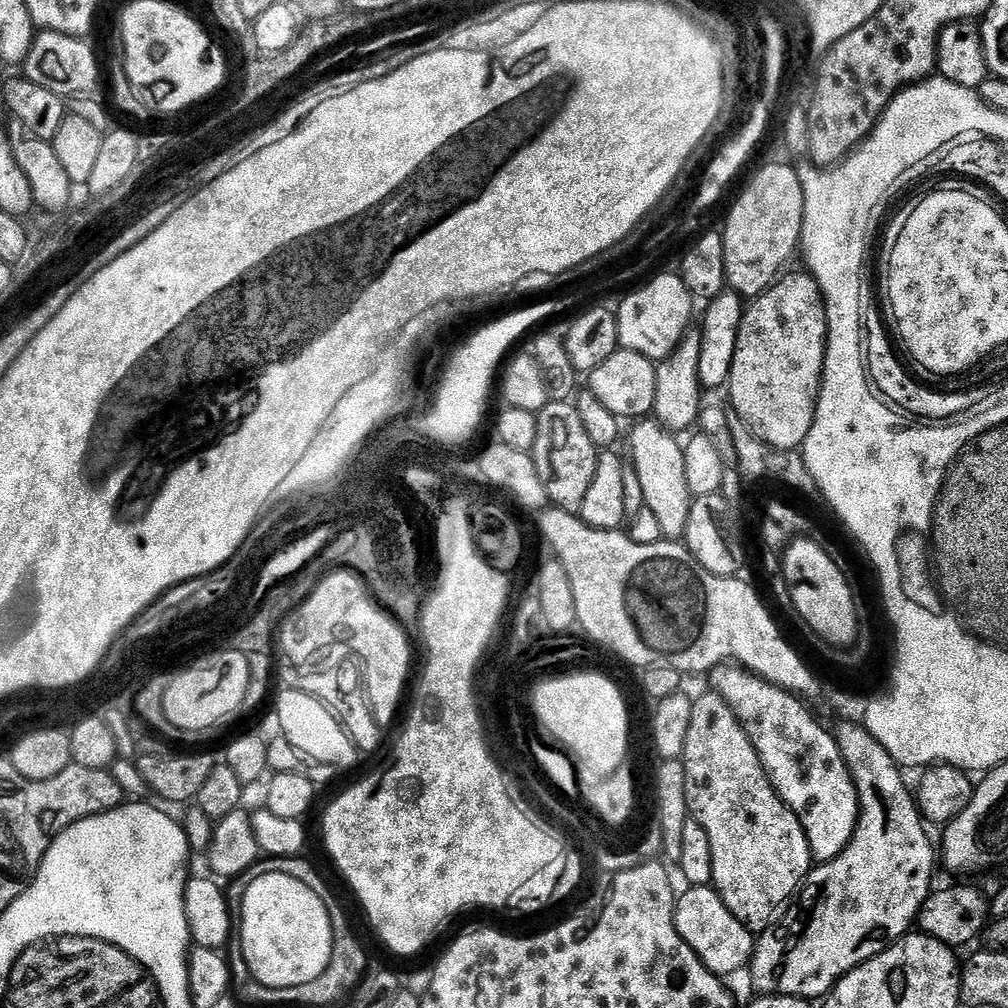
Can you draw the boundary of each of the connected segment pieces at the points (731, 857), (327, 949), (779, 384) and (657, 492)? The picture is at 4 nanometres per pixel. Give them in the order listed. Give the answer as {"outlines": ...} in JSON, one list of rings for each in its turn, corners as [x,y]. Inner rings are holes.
{"outlines":[[[[708,690],[705,696],[696,696],[692,701],[692,713],[690,714],[690,730],[686,735],[685,750],[683,754],[683,762],[686,770],[686,798],[688,799],[688,811],[691,819],[697,820],[706,830],[706,834],[710,838],[710,850],[712,851],[712,884],[717,892],[720,893],[722,902],[730,910],[730,914],[734,914],[734,918],[738,918],[738,922],[742,922],[752,931],[753,934],[765,932],[766,929],[773,927],[777,923],[776,920],[784,912],[784,907],[792,900],[792,895],[801,891],[802,885],[807,881],[809,872],[814,867],[814,857],[812,847],[808,841],[808,835],[804,833],[804,826],[800,821],[799,815],[789,808],[779,793],[776,792],[775,786],[772,784],[772,778],[768,775],[764,763],[760,761],[760,755],[756,752],[755,745],[748,735],[747,729],[740,719],[737,718],[736,712],[731,708],[727,701],[723,700],[716,691]]],[[[263,874],[245,892],[244,904],[238,913],[238,936],[244,951],[247,971],[260,983],[261,989],[302,986],[302,982],[314,982],[330,962],[332,953],[333,913],[328,912],[322,898],[308,885],[288,874]]],[[[804,270],[788,275],[781,275],[767,292],[745,307],[726,392],[732,395],[731,411],[738,413],[765,445],[791,453],[803,445],[816,417],[820,382],[824,379],[824,355],[828,349],[828,319],[824,295],[813,276]]],[[[644,418],[633,424],[636,425],[632,428],[630,464],[642,482],[646,506],[658,514],[665,537],[673,542],[679,541],[688,525],[694,499],[690,494],[690,486],[686,486],[686,462],[681,441],[655,418]]]]}

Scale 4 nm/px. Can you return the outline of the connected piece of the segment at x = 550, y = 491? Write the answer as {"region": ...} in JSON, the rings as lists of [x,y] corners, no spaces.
{"region":[[[549,402],[536,417],[538,438],[530,453],[536,463],[538,478],[542,478],[549,501],[563,512],[580,513],[582,502],[586,502],[586,490],[594,482],[598,449],[590,442],[582,418],[572,402]]]}

